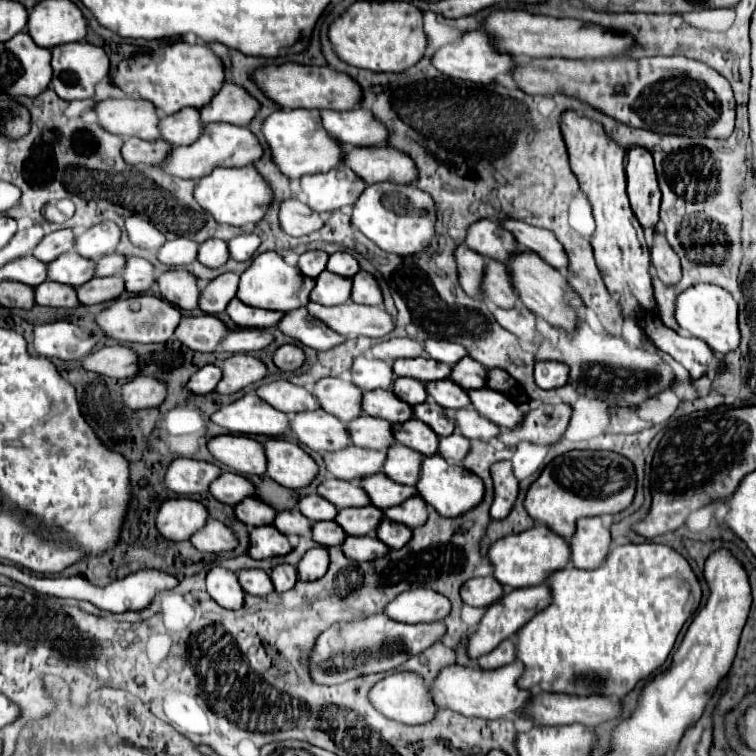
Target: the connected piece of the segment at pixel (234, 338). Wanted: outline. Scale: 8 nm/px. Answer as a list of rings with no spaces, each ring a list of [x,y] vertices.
[[[241,329],[229,333],[221,343],[221,349],[229,353],[251,353],[265,349],[273,341],[275,337],[267,329]]]

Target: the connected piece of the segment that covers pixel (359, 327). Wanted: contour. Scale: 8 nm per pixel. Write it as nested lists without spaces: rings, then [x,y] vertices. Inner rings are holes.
[[[353,301],[325,307],[319,303],[309,303],[307,311],[315,315],[319,321],[323,321],[333,331],[339,331],[347,339],[355,337],[385,337],[395,329],[393,317],[379,307],[369,305],[357,305]]]

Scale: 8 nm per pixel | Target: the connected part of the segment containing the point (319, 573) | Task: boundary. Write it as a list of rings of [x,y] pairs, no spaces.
[[[327,547],[309,549],[297,565],[299,579],[301,581],[317,581],[327,573],[327,567],[329,567],[329,549]]]

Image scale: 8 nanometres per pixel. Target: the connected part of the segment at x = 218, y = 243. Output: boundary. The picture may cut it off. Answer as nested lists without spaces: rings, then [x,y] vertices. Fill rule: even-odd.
[[[209,239],[209,241],[199,245],[199,257],[197,259],[203,265],[213,267],[213,269],[223,267],[229,261],[229,247],[221,239]]]

